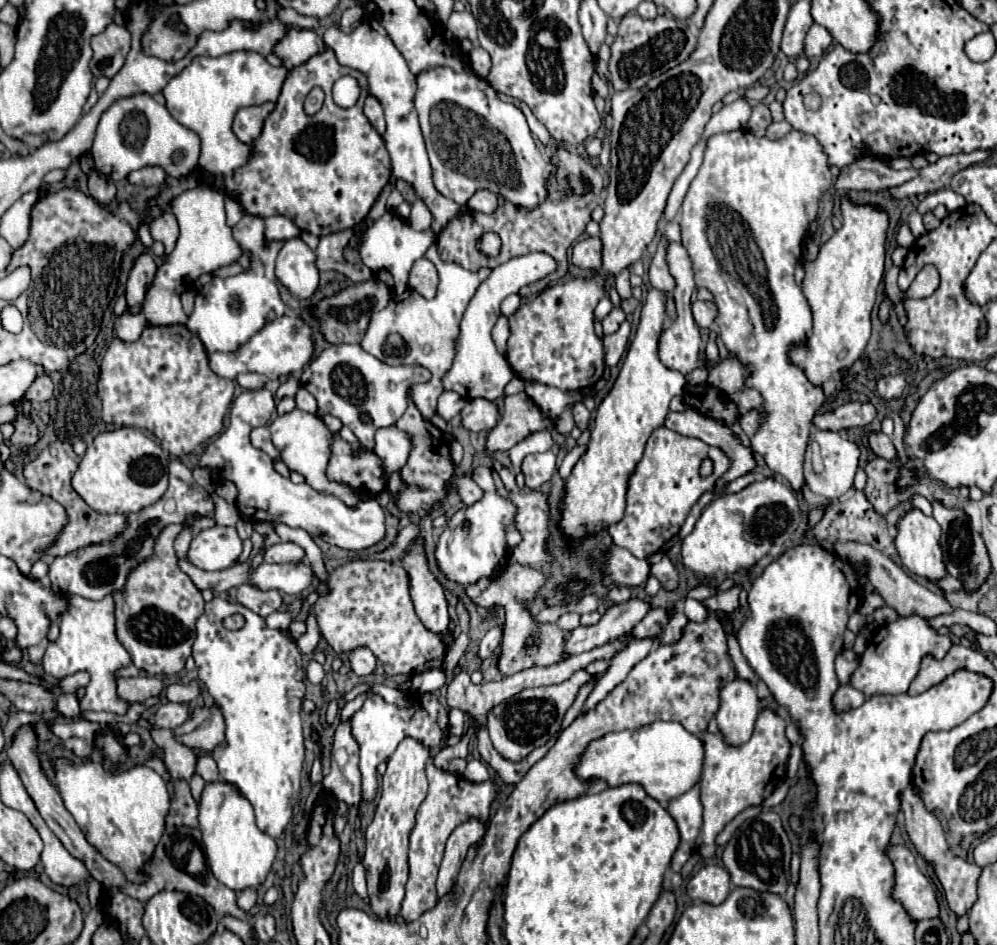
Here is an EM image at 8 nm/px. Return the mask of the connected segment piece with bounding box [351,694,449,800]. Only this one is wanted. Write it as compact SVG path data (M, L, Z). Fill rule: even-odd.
M423 694L423 696L413 696L411 704L407 708L399 708L395 704L385 702L381 696L371 696L365 700L363 708L355 712L351 718L353 726L353 736L359 742L361 748L361 776L363 776L363 800L373 800L377 790L375 790L375 768L385 762L399 742L407 736L419 740L427 748L435 748L441 744L441 740L449 732L449 710L441 702L437 694Z

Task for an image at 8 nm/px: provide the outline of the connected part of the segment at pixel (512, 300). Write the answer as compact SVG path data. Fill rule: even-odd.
M511 294L511 296L507 296L507 298L503 300L503 304L501 304L501 314L503 314L503 316L511 316L511 314L515 314L515 312L519 310L519 306L521 306L519 294Z

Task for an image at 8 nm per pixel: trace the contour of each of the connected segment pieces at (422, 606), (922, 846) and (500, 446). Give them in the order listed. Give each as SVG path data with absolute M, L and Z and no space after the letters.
M415 540L409 552L403 556L403 568L411 578L411 600L419 620L435 634L443 636L447 648L453 644L453 634L449 632L447 598L441 584L433 578L427 568L427 560L421 548L421 540Z
M907 786L901 794L901 810L905 814L905 828L907 828L907 834L911 838L911 842L915 844L917 852L929 862L933 864L935 872L937 872L937 878L943 886L943 892L945 892L945 898L949 902L949 908L961 916L961 914L967 914L971 910L971 906L975 904L977 900L977 882L979 882L979 876L981 876L981 868L977 864L971 864L971 862L965 862L961 858L957 858L947 842L945 842L945 832L943 832L943 826L941 822L937 820L937 816L933 812L929 812L923 804L923 798L919 796L919 792L913 788L913 786Z
M525 392L505 396L501 420L487 434L483 452L493 454L497 450L509 450L529 434L545 428L553 428L551 420L547 420L547 416L533 404L533 400Z

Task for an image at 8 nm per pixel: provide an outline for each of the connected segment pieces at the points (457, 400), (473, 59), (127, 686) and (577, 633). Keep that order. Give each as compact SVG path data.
M443 392L443 394L439 396L437 414L439 414L443 420L449 422L453 416L457 416L457 414L461 412L463 404L465 404L465 400L463 400L459 394L455 394L455 392Z
M473 48L471 52L469 52L469 66L471 66L471 70L477 74L477 76L481 76L481 78L485 78L487 74L489 74L489 68L491 68L491 58L489 58L489 54L483 50L483 48Z
M141 676L141 678L119 678L117 690L123 700L131 702L143 702L151 696L159 696L163 692L163 682L155 676Z
M629 600L623 604L613 604L595 626L579 626L571 632L567 640L569 654L581 654L599 648L635 628L637 622L649 612L649 604L643 600Z

